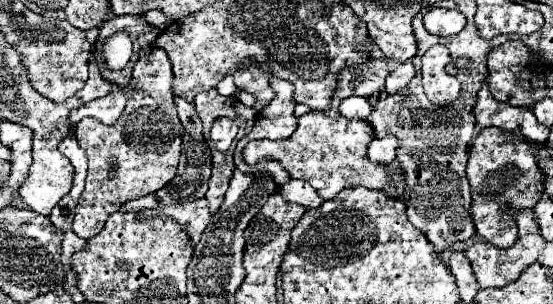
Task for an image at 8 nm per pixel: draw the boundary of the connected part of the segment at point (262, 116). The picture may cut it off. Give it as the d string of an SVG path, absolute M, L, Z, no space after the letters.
M271 78L271 88L275 90L275 98L271 104L257 114L253 130L237 144L235 154L243 152L245 144L251 140L283 140L289 138L297 130L297 118L295 118L295 102L293 102L293 84Z

